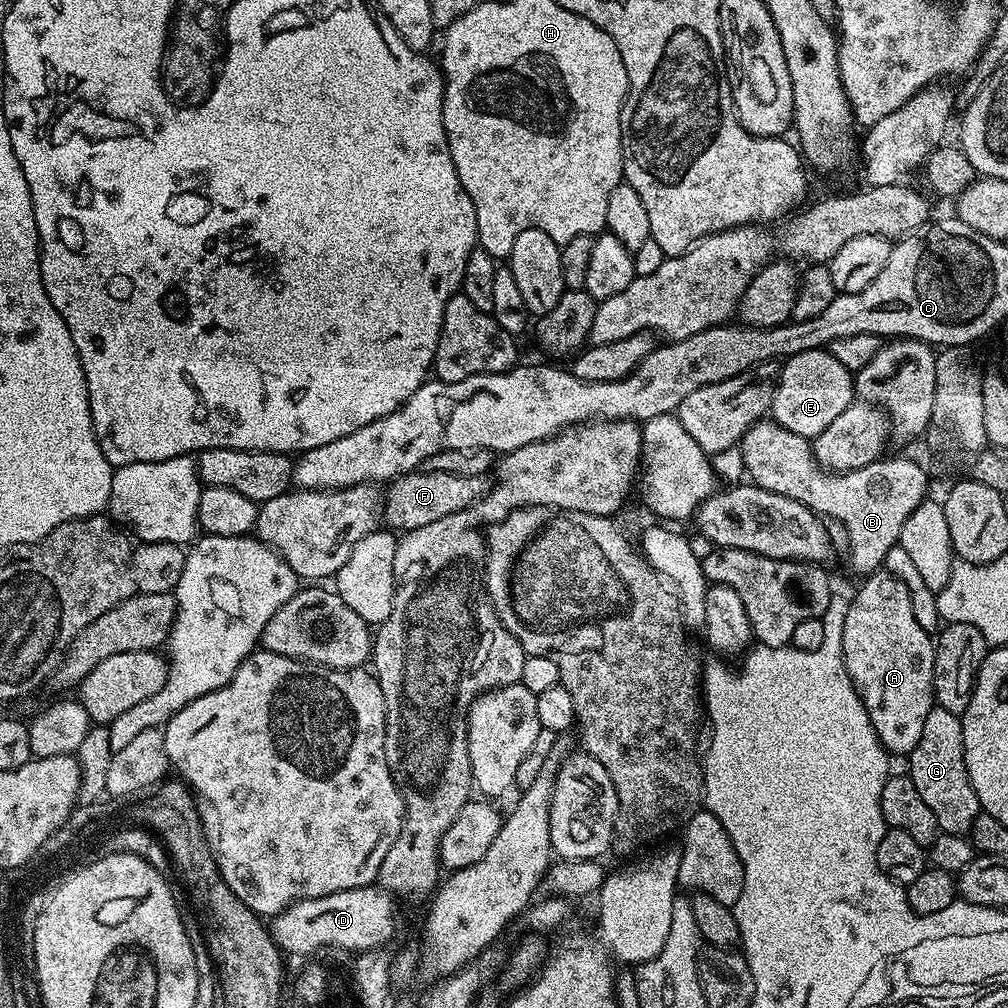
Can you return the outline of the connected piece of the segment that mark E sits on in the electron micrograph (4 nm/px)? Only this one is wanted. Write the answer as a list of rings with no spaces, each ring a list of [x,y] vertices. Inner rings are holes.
[[[824,348],[806,350],[783,361],[772,394],[771,419],[799,436],[814,438],[854,402],[854,376]]]

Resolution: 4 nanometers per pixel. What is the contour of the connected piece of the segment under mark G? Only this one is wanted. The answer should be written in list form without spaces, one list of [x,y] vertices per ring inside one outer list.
[[[932,707],[930,714],[926,714],[926,723],[922,725],[922,738],[918,738],[918,746],[907,753],[906,760],[906,774],[914,782],[922,802],[930,806],[937,829],[968,836],[974,826],[974,818],[982,809],[966,770],[960,717],[950,714],[950,710],[945,708]]]

